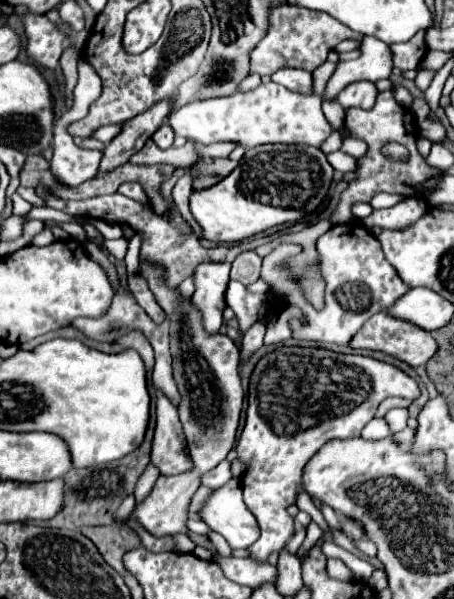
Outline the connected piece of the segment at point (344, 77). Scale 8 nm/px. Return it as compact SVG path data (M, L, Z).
M365 36L361 40L359 52L361 52L361 56L357 60L337 64L337 70L333 72L333 76L325 88L327 98L333 98L335 94L341 92L341 88L345 88L351 82L357 82L357 80L377 82L381 78L391 76L393 54L385 42L381 42L373 36Z

